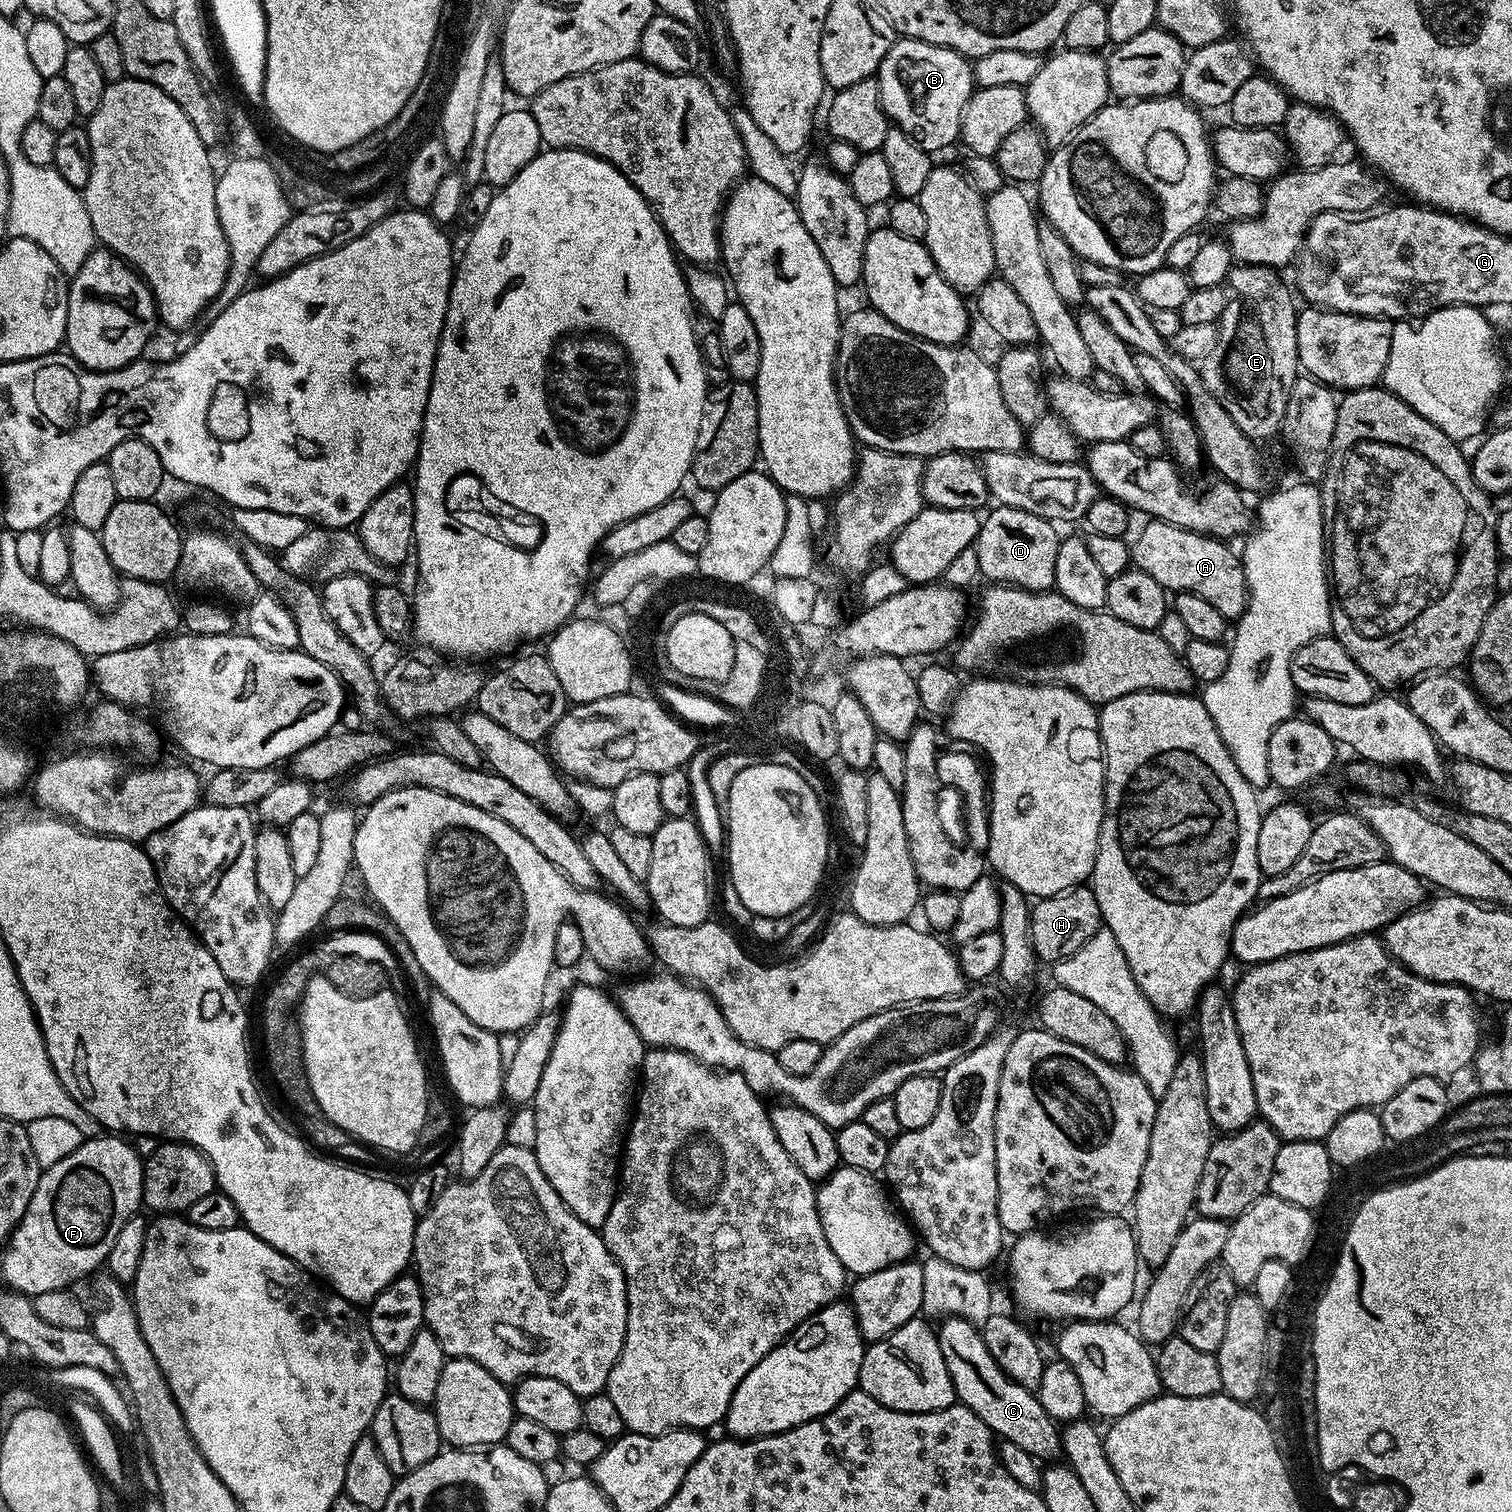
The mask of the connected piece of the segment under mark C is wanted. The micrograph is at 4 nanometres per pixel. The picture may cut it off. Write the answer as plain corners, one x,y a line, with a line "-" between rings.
950,1316
939,1325
936,1337
942,1346
942,1358
946,1358
946,1370
950,1370
950,1382
956,1391
956,1399
964,1404
991,1430
993,1437
1014,1442
1026,1454
1041,1462
1056,1462
1061,1459
1064,1443
1060,1437
1062,1428
1042,1408
1036,1392
1018,1386
990,1358
980,1328
961,1317

